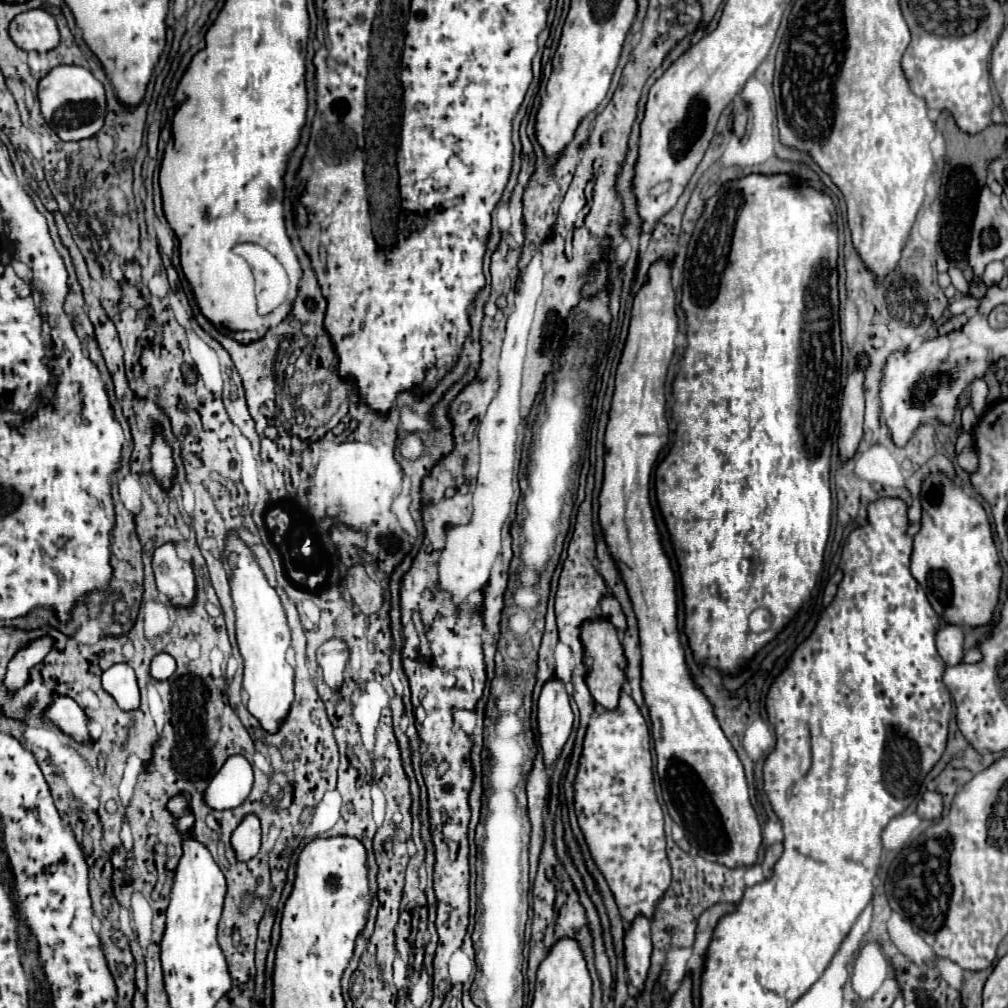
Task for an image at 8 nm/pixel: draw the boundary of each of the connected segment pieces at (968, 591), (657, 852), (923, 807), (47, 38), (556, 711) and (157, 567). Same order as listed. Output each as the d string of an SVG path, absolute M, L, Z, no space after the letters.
M931 474L923 480L921 486L921 504L923 504L923 518L921 518L921 530L915 534L913 544L913 556L911 556L911 574L925 590L933 610L945 624L953 626L985 626L993 620L997 600L999 600L999 588L1003 570L999 564L997 548L993 542L991 526L987 520L987 514L983 506L969 498L959 486L955 486L949 478L943 474Z
M623 692L615 712L597 708L585 736L575 782L579 826L599 870L613 890L625 926L637 916L651 920L671 886L671 868L665 854L663 810L655 796L649 744L649 728L633 698Z
M937 790L925 792L925 796L917 804L917 814L921 818L939 818L941 812L943 812L943 796Z
M43 8L17 14L9 26L9 34L13 42L27 52L49 52L59 44L57 22Z
M555 678L543 686L537 706L539 746L543 750L543 764L547 770L551 770L571 736L573 710L563 684L559 684Z
M167 542L155 550L153 572L159 592L169 596L169 604L173 608L193 606L197 596L197 580L193 564L177 556L173 542Z

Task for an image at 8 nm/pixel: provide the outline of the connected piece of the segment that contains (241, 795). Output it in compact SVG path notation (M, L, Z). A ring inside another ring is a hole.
M231 756L223 770L209 782L205 804L213 810L229 810L243 804L253 786L253 768L243 756Z

